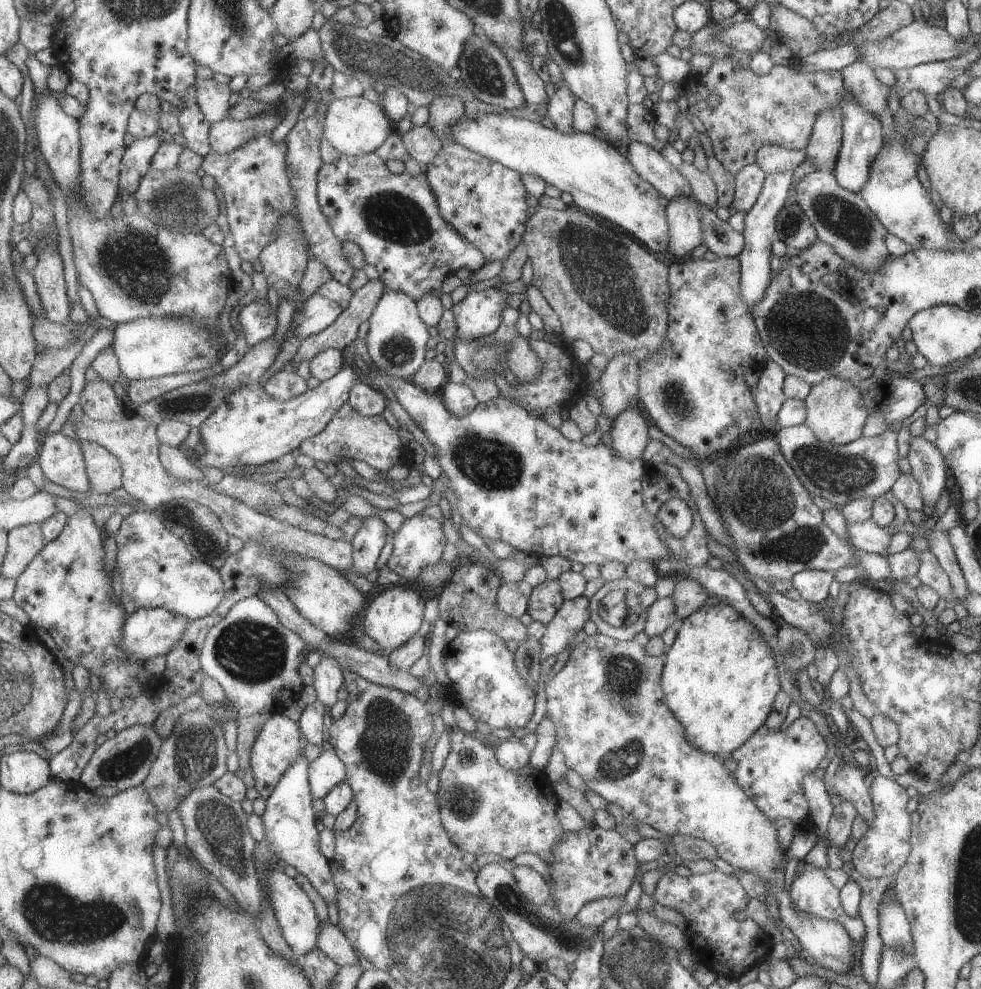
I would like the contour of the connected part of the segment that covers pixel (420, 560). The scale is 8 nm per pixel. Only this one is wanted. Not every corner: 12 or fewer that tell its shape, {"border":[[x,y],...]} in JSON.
{"border":[[421,513],[393,534],[386,565],[413,584],[440,560],[442,524]]}

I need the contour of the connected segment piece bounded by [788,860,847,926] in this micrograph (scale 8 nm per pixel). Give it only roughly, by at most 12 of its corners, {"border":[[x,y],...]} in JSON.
{"border":[[803,860],[788,891],[794,909],[841,922],[838,888]]}

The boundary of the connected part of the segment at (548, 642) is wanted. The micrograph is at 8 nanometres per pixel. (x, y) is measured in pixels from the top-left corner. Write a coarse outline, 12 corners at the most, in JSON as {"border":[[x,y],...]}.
{"border":[[564,599],[538,640],[555,656],[588,620],[588,600]]}

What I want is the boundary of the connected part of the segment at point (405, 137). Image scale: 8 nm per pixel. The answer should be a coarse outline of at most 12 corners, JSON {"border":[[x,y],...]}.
{"border":[[427,125],[400,135],[407,154],[424,167],[442,142]]}

